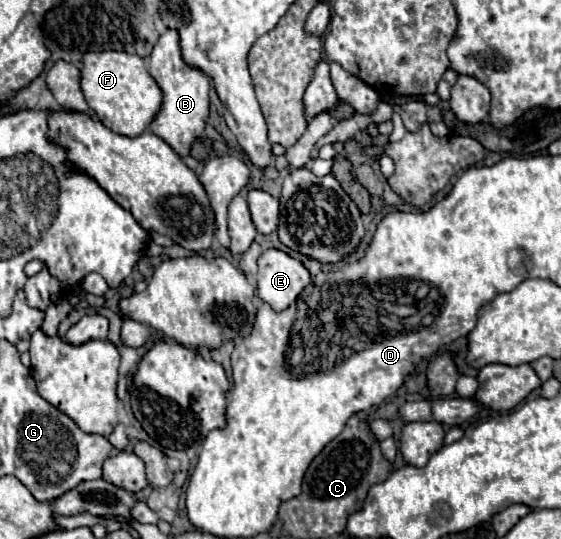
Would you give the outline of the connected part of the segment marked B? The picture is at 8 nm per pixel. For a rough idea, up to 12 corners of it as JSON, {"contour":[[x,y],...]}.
{"contour":[[173,28],[149,74],[163,90],[151,132],[179,156],[203,134],[209,76],[181,56]]}

